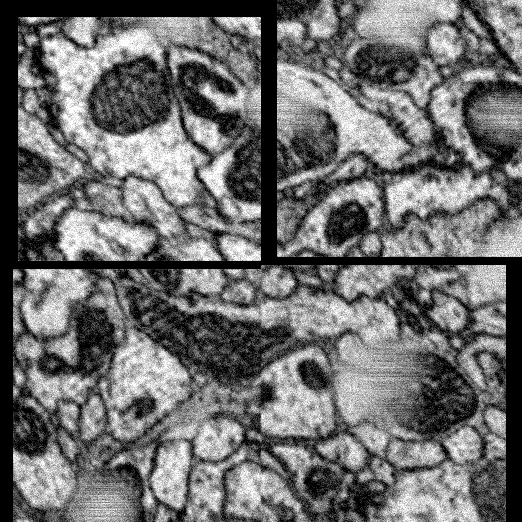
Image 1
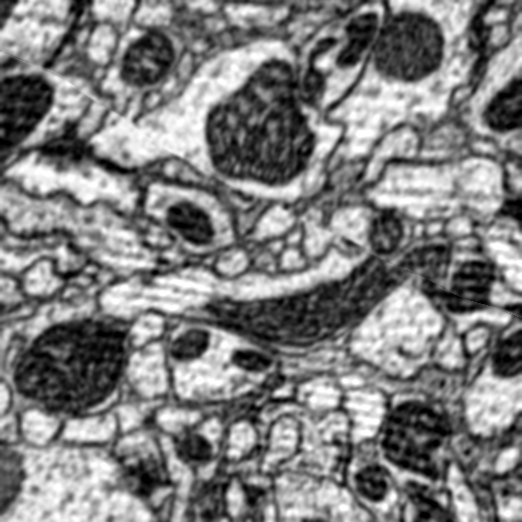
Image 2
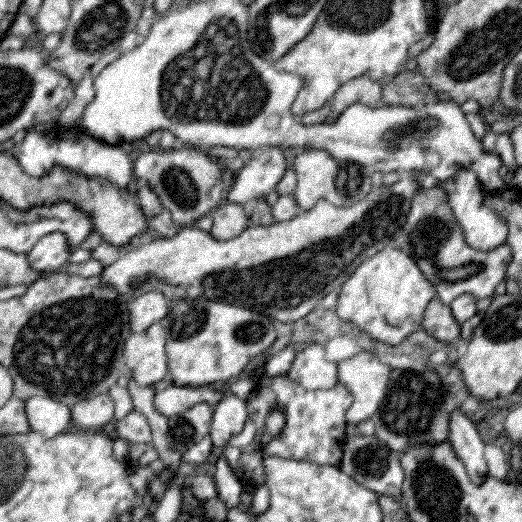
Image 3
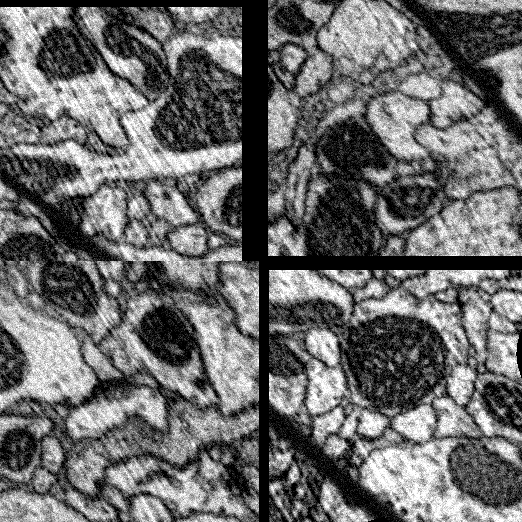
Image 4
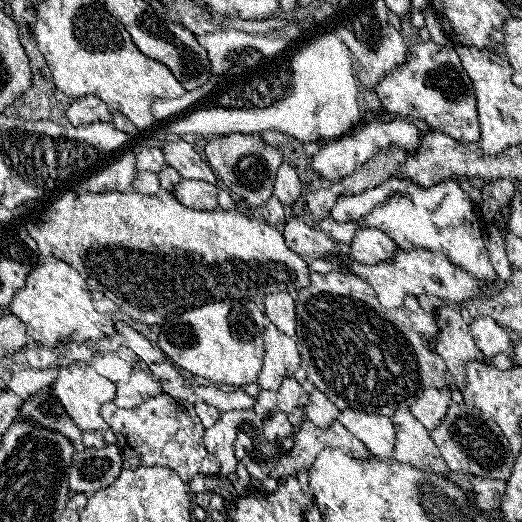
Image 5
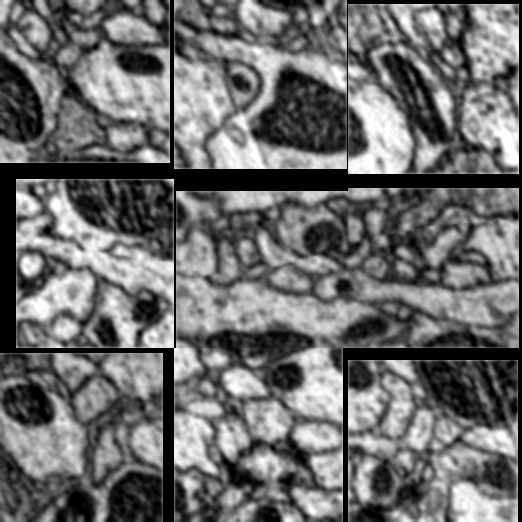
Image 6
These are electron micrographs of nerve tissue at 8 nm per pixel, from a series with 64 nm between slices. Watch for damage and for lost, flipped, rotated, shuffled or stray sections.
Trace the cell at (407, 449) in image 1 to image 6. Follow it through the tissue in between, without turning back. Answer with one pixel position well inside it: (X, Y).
(448, 432)

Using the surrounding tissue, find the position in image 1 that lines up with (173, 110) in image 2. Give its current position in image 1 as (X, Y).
(366, 110)

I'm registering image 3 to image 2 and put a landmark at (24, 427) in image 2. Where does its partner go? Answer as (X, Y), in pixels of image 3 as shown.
(28, 415)

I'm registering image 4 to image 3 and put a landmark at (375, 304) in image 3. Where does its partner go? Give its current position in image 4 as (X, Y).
(380, 46)

